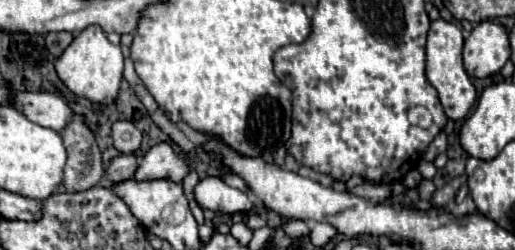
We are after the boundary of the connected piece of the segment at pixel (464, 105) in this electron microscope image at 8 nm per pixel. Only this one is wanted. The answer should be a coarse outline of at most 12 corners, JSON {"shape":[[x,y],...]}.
{"shape":[[434,20],[426,78],[444,112],[464,118],[476,88],[462,63],[462,28]]}

